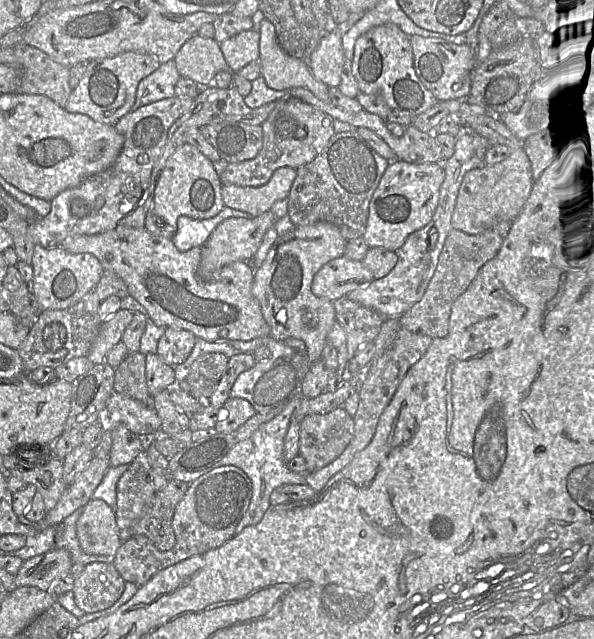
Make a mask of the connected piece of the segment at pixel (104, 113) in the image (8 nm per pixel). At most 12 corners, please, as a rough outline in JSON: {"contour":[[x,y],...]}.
{"contour":[[128,51],[91,60],[67,111],[115,124],[160,66]]}

